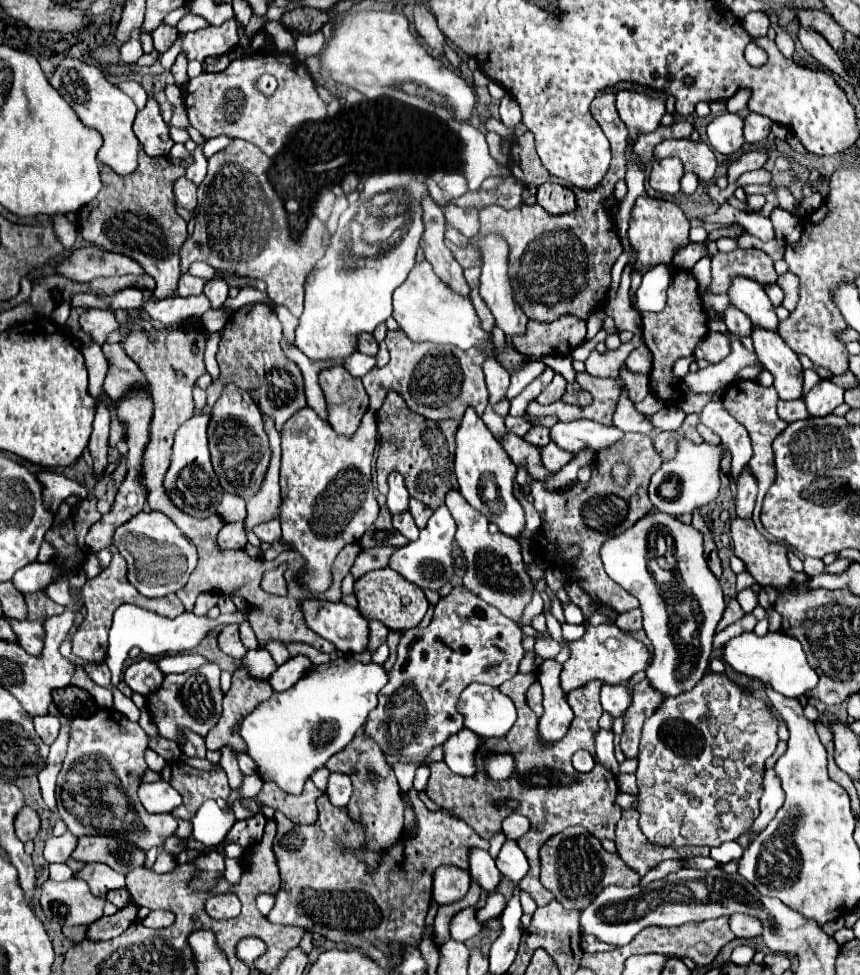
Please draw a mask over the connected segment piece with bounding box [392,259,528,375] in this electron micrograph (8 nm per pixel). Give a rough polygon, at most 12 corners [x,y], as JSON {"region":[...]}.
{"region":[[424,259],[394,291],[414,343],[490,349],[512,375],[528,357],[494,345],[462,295]]}

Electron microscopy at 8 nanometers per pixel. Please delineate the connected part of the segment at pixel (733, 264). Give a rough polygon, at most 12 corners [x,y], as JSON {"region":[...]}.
{"region":[[758,249],[712,257],[712,293],[744,275],[776,283],[774,261]]}

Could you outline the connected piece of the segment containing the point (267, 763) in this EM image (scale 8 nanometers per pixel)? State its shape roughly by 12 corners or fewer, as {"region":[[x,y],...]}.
{"region":[[314,667],[240,725],[264,781],[298,795],[378,705],[388,671]]}

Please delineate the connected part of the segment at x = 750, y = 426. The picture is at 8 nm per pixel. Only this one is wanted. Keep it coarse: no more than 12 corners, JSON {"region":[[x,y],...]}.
{"region":[[732,381],[724,391],[726,411],[752,439],[750,471],[758,479],[752,520],[774,483],[772,441],[788,423],[778,417],[774,387]]}

